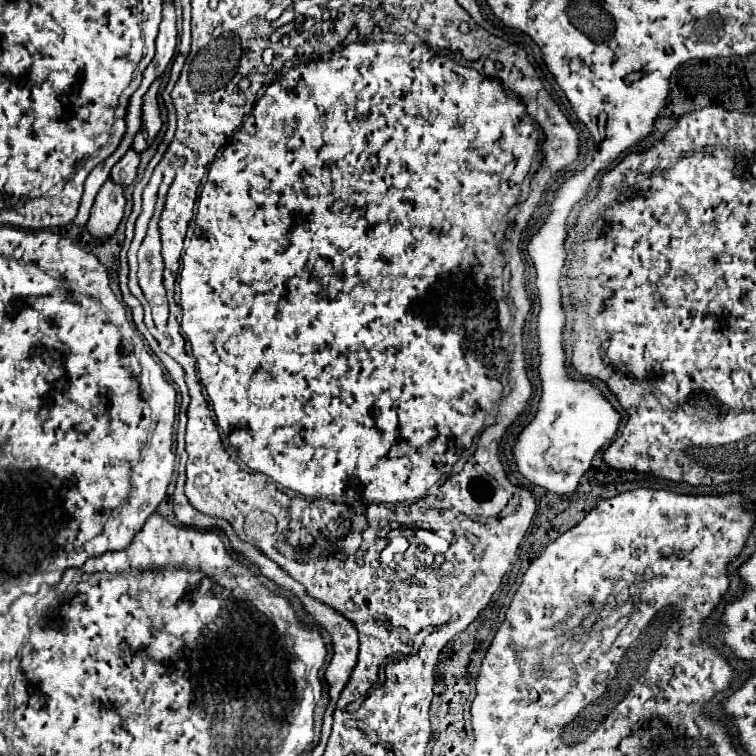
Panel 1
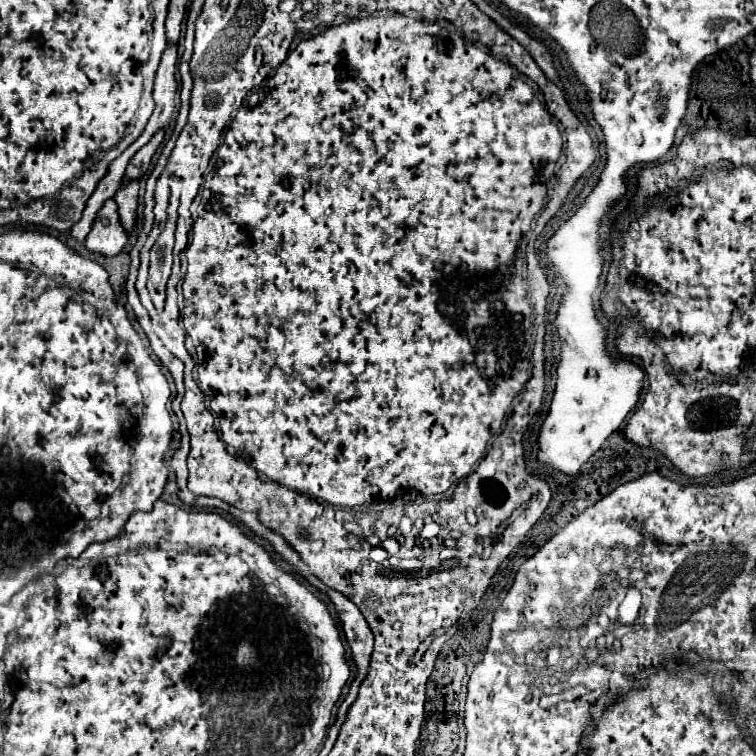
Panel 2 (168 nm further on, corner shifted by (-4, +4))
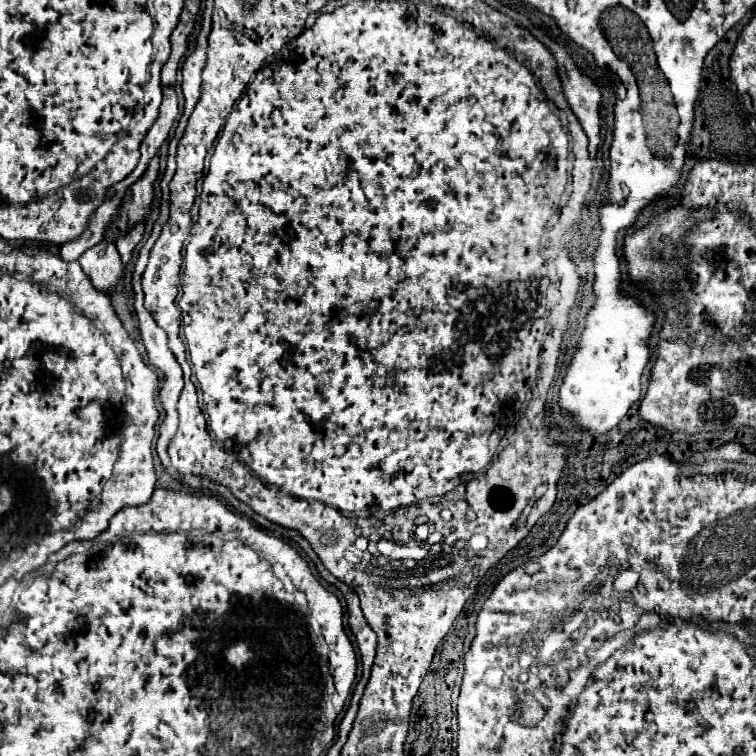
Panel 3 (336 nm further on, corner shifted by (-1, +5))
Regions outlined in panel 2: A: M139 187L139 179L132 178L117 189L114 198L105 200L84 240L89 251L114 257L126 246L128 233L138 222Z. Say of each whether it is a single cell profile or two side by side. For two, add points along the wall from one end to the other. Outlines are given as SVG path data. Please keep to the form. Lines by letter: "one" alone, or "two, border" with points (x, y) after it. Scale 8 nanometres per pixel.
A: two, border (114, 198), (120, 223), (128, 232)

